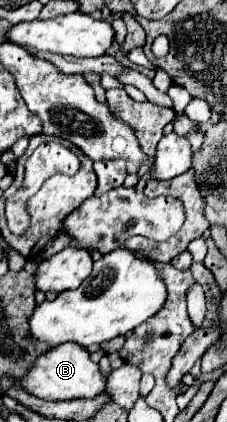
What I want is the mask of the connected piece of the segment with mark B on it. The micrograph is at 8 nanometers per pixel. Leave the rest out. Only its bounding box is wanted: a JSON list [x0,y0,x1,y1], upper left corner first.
[19,343,107,401]

